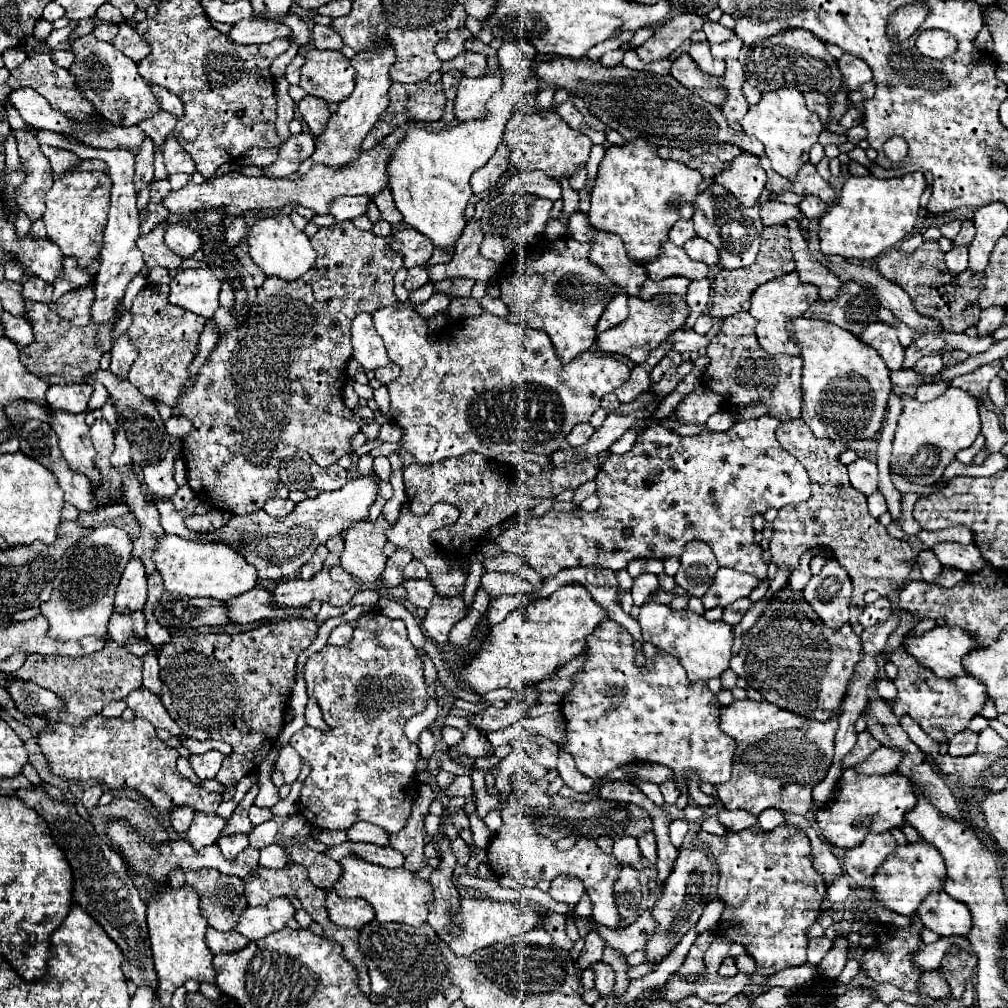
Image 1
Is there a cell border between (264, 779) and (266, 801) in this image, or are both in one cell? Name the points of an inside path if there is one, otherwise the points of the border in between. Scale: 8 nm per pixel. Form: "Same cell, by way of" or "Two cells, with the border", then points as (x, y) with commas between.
Same cell, by way of (267, 790)

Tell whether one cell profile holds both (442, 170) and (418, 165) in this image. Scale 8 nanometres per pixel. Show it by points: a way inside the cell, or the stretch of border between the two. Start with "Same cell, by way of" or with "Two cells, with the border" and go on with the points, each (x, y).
Same cell, by way of (430, 170)

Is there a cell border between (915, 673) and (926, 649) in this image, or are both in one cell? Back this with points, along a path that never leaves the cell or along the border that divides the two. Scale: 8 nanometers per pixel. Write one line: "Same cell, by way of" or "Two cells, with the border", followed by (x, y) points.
Two cells, with the border (903, 644), (906, 651), (914, 659), (917, 659), (920, 665), (927, 667), (938, 677), (967, 676)

